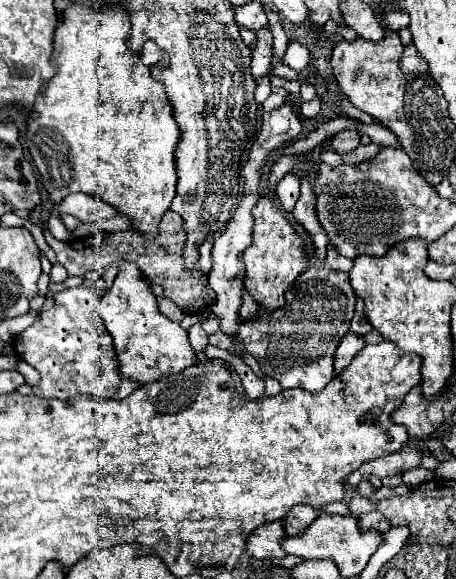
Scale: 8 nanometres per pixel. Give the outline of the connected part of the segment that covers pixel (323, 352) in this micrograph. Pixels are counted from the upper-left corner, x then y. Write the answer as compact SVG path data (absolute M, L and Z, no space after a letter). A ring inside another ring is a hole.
M309 267L287 291L283 307L251 321L241 321L237 337L243 341L245 351L259 361L261 371L277 379L283 389L301 387L317 393L335 377L333 353L341 337L349 333L355 301L357 295L351 287L349 273Z

